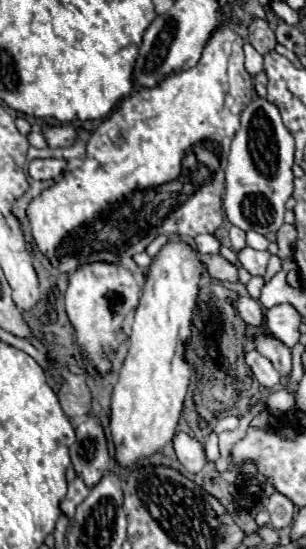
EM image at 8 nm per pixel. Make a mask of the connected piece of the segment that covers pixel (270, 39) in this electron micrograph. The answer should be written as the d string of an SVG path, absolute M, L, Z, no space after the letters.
M256 19L256 21L250 23L250 27L248 27L248 41L250 41L250 45L252 45L258 53L262 53L262 55L268 53L268 51L272 51L272 49L278 45L274 31L272 31L270 25L268 25L266 21L262 21L262 19Z

